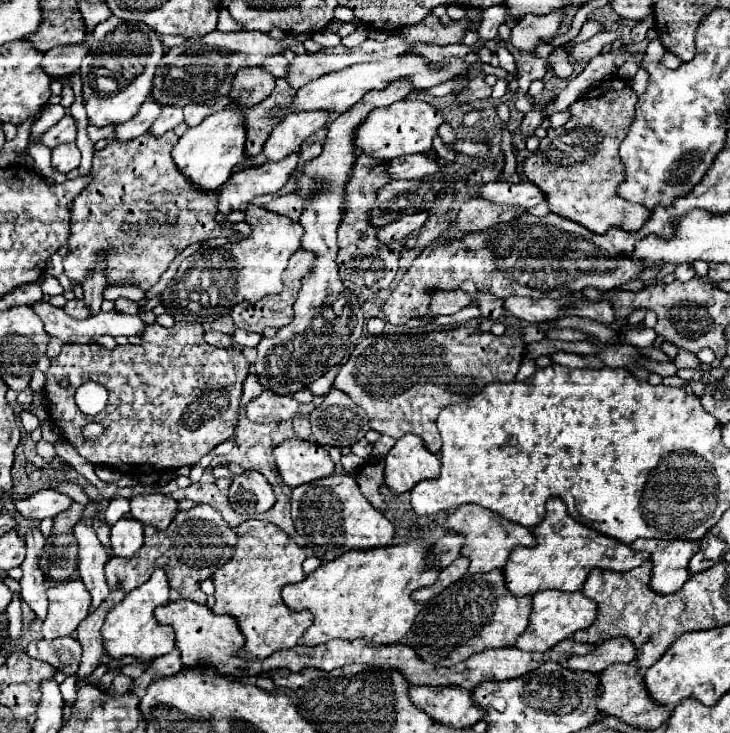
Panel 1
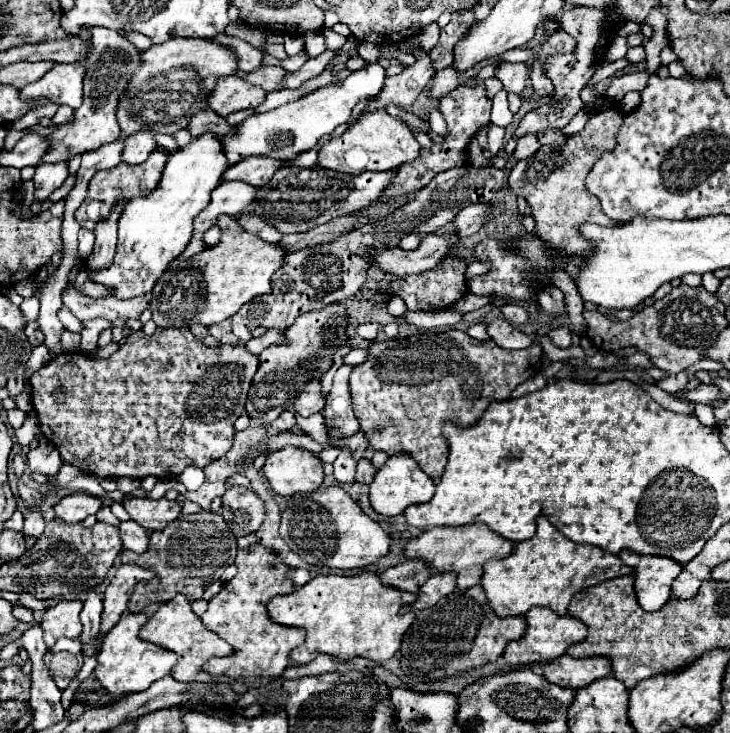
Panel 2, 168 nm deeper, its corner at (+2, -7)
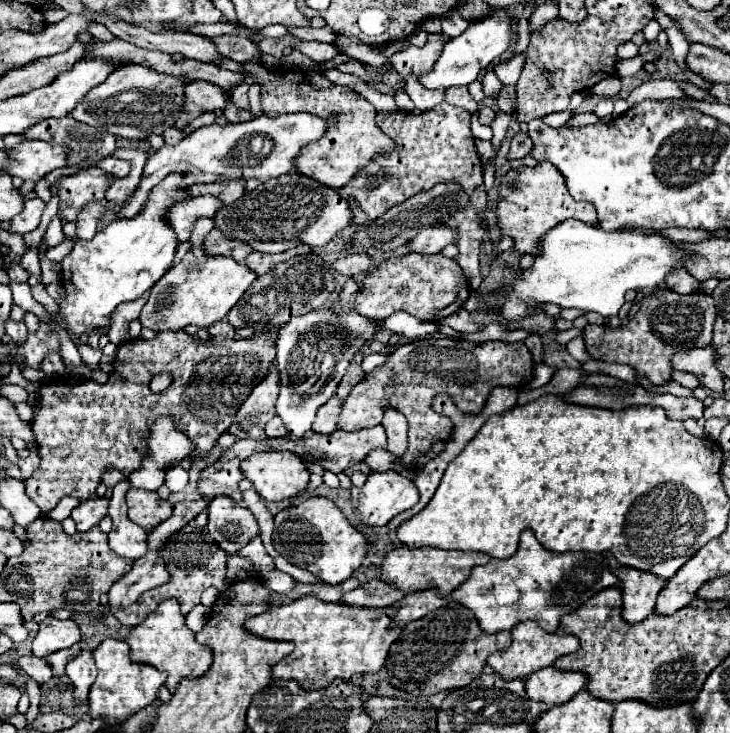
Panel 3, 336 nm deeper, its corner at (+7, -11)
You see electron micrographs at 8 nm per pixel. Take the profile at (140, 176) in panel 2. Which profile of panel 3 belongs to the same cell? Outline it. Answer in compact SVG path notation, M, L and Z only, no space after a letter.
M89 167L71 177L65 177L51 185L51 191L61 197L59 211L65 221L77 221L77 211L91 201L101 201L113 177L99 167Z

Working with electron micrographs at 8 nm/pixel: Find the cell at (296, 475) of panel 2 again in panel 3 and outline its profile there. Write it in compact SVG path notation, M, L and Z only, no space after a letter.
M289 451L255 453L241 463L241 469L265 501L283 501L299 495L307 489L311 475L305 461Z

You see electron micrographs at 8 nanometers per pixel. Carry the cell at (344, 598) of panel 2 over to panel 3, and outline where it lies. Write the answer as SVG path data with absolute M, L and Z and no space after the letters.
M305 595L299 597L291 603L277 605L261 615L249 617L245 621L245 627L249 627L251 633L265 637L265 639L279 639L279 641L293 641L295 651L289 653L283 661L279 661L273 667L273 677L275 679L297 679L303 683L303 687L327 687L333 679L341 677L349 681L353 675L363 675L363 673L377 673L389 653L391 643L397 639L401 633L399 627L393 625L393 617L397 615L397 607L351 607L345 603L327 603L321 601L315 595Z

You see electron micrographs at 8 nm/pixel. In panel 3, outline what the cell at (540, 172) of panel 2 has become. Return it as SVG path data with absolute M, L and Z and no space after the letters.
M539 161L535 167L521 167L505 173L499 185L497 221L501 233L513 237L515 249L521 255L537 255L537 243L541 241L541 235L545 235L545 231L551 231L553 227L557 227L557 223L571 217L589 225L597 225L595 207L585 201L575 201L565 187L565 177L555 167L551 167L549 161Z

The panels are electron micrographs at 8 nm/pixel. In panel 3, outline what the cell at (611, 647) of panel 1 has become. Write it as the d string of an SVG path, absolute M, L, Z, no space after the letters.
M545 667L527 677L525 691L529 699L543 701L549 707L569 701L575 693L587 687L587 675L581 671L561 671L555 667Z

